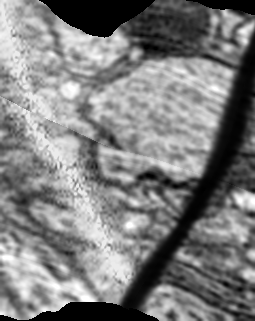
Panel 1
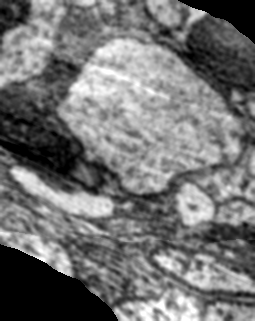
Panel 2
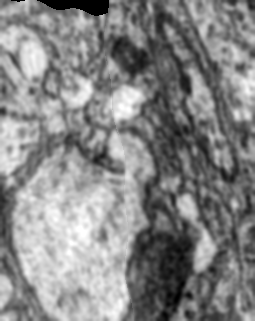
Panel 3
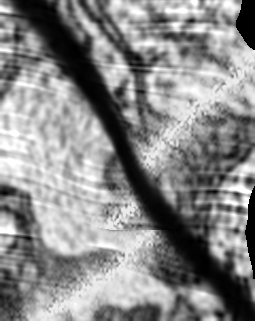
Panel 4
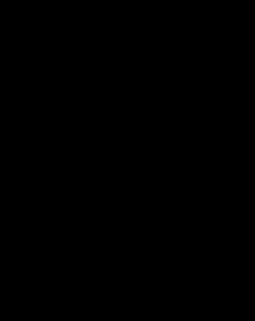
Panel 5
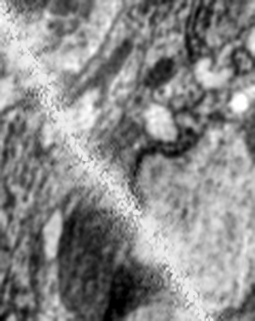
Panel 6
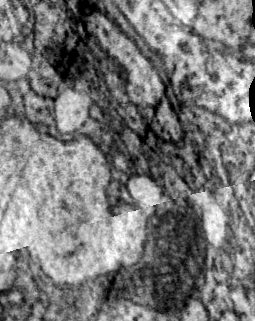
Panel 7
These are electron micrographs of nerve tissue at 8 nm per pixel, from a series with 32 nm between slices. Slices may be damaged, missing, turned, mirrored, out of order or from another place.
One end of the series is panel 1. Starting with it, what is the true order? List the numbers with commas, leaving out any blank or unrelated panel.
1, 6, 3, 7, 2, 4

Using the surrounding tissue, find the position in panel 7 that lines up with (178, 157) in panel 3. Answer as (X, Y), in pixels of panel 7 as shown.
(127, 148)

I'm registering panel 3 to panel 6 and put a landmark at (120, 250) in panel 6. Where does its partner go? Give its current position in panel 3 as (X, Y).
(135, 265)

